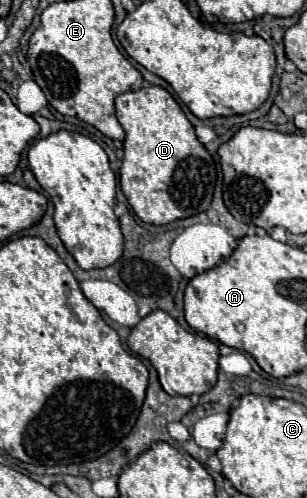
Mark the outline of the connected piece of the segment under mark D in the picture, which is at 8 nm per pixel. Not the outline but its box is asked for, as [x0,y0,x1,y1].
[115,85,217,225]

